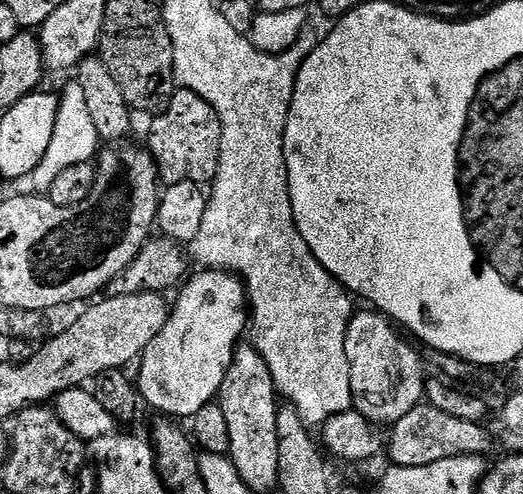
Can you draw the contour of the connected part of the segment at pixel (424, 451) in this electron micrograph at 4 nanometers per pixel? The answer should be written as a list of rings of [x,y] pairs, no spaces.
[[[427,402],[397,420],[391,432],[392,437],[389,435],[386,440],[386,456],[388,452],[391,463],[398,468],[430,466],[446,458],[484,454],[488,448],[488,432],[484,426],[454,418],[454,414],[446,414]]]

